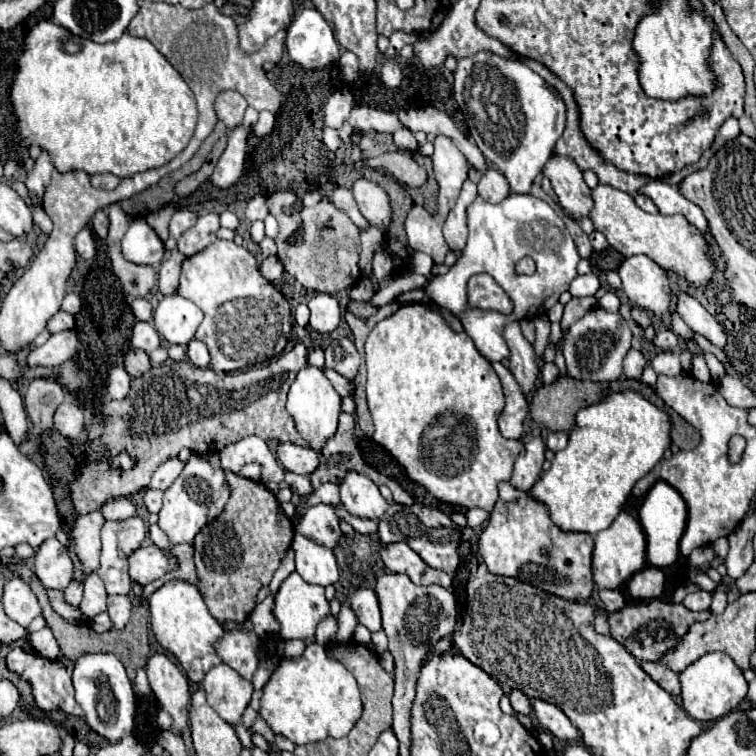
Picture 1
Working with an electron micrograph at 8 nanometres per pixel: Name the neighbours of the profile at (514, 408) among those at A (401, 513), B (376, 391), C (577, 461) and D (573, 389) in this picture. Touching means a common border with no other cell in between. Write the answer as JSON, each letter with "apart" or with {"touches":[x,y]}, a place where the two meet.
{"A":"apart","B":{"touches":[504,407]},"C":"apart","D":{"touches":[529,406]}}

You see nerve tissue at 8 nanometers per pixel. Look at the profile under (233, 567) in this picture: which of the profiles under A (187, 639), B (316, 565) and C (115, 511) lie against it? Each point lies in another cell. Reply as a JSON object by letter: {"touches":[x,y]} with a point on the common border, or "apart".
{"A":{"touches":[207,606]},"B":{"touches":[292,540]},"C":"apart"}

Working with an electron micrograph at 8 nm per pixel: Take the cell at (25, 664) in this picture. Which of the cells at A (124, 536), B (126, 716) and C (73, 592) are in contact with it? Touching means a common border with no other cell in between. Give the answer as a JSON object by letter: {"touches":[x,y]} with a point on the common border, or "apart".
{"A":"apart","B":{"touches":[74,693]},"C":"apart"}

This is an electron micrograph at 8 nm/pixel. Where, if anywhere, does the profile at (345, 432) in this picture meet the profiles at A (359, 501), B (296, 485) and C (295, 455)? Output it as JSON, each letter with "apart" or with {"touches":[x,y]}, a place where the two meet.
{"A":{"touches":[344,477]},"B":{"touches":[311,483]},"C":{"touches":[317,465]}}

